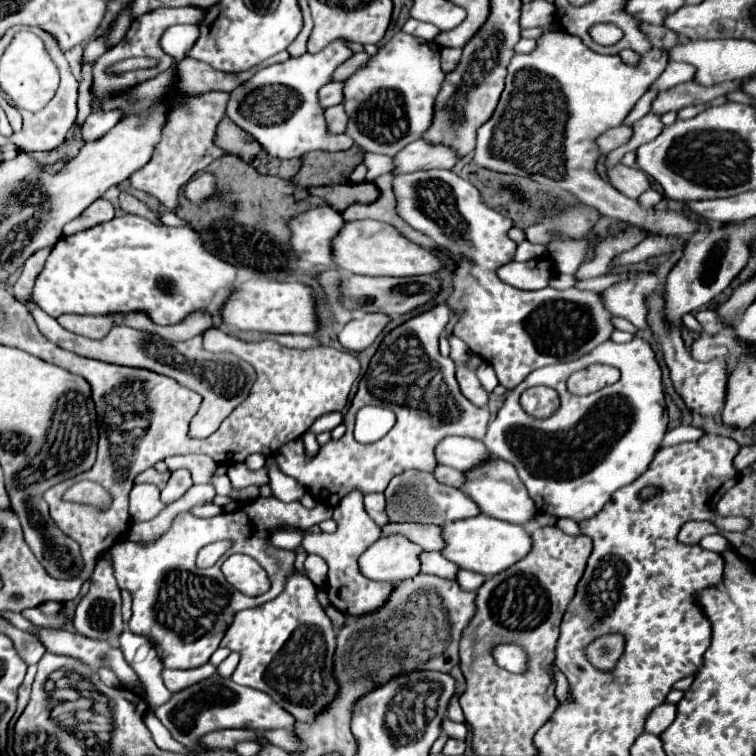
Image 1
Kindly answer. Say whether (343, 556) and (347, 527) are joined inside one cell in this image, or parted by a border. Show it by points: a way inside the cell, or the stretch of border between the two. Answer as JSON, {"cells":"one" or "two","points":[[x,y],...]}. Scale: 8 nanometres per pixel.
{"cells":"one","points":[[351,540]]}

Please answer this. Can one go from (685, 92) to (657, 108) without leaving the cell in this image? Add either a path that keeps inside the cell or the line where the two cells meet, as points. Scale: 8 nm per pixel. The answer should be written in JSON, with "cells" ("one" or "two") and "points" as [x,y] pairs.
{"cells":"one","points":[[672,101]]}

